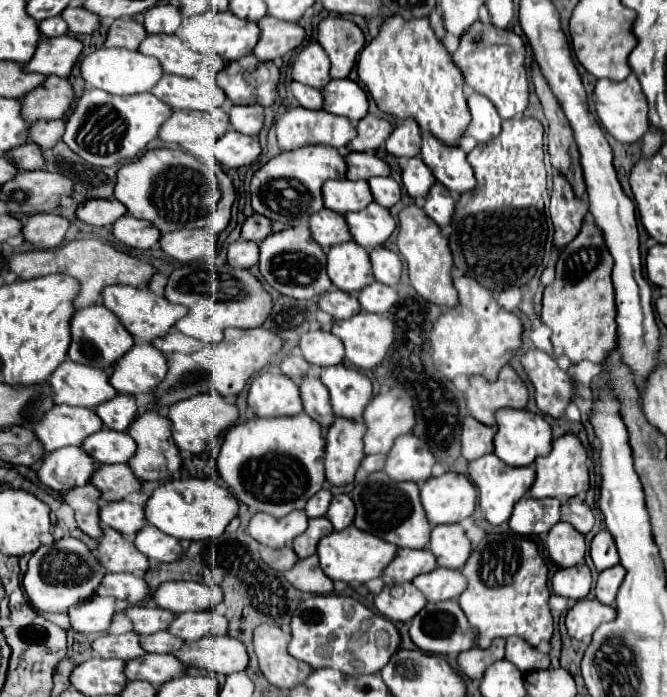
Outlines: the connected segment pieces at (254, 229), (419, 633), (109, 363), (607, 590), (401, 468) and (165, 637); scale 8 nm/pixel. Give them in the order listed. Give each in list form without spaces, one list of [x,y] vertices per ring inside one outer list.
[[[252,214],[250,218],[246,218],[244,226],[242,226],[242,238],[244,240],[252,240],[252,242],[262,242],[268,234],[272,232],[272,224],[268,218],[260,216],[260,214]]]
[[[446,600],[446,602],[428,602],[410,624],[410,638],[412,642],[432,654],[460,654],[476,646],[476,630],[472,630],[470,622],[466,620],[466,614],[460,610],[458,600]]]
[[[88,306],[76,310],[72,318],[72,342],[68,350],[72,362],[80,362],[84,366],[96,366],[100,370],[110,370],[132,348],[132,344],[134,344],[132,334],[128,334],[128,330],[124,330],[120,320],[104,306]]]
[[[616,564],[608,570],[602,570],[598,576],[598,582],[596,582],[596,598],[602,604],[614,604],[616,592],[618,592],[624,576],[626,576],[626,570],[622,564]]]
[[[404,434],[394,442],[392,450],[388,452],[384,472],[396,482],[424,482],[432,476],[434,462],[436,460],[424,440],[416,438],[414,434]]]
[[[156,632],[156,634],[142,638],[142,648],[146,652],[158,652],[158,654],[168,654],[168,652],[180,650],[182,644],[184,644],[184,640],[172,636],[170,632]]]

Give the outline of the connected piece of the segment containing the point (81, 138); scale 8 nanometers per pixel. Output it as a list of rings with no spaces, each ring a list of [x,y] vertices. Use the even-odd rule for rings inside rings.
[[[86,90],[74,112],[68,116],[62,140],[86,162],[94,166],[114,166],[142,156],[148,142],[158,136],[160,126],[172,116],[172,112],[174,110],[166,102],[160,102],[160,98],[148,92],[118,96],[104,90]]]

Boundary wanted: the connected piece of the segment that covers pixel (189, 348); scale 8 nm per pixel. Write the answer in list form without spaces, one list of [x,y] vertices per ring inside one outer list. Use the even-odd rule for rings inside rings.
[[[172,330],[168,332],[166,336],[160,336],[152,342],[160,352],[164,352],[166,356],[168,354],[174,354],[174,352],[184,352],[184,354],[190,354],[190,352],[196,352],[204,346],[204,342],[196,340],[196,338],[190,338],[190,336],[184,336],[182,332],[178,330]]]

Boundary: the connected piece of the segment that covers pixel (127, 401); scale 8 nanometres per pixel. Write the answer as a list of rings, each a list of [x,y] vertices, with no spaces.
[[[118,394],[110,402],[104,402],[96,408],[96,414],[102,418],[104,426],[110,430],[120,430],[124,432],[134,418],[138,416],[138,406],[134,396],[128,394]]]

